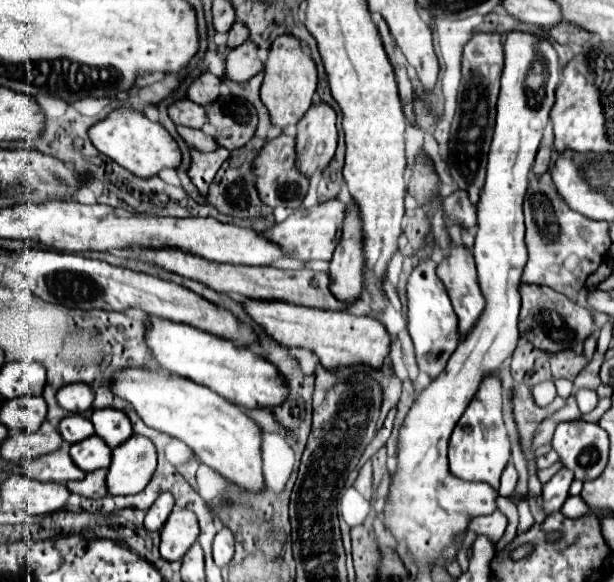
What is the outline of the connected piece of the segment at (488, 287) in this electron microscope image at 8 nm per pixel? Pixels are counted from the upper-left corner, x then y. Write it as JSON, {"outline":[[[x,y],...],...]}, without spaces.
{"outline":[[[521,32],[507,34],[505,68],[497,102],[497,126],[489,150],[487,182],[477,204],[477,236],[473,246],[479,286],[487,298],[487,306],[481,320],[449,358],[445,370],[419,394],[409,410],[399,432],[397,472],[385,498],[389,504],[385,526],[397,540],[405,538],[413,558],[423,560],[425,564],[441,558],[455,558],[455,534],[467,530],[469,518],[493,514],[497,510],[497,490],[483,482],[463,482],[449,472],[447,442],[455,422],[477,392],[483,374],[499,370],[521,338],[517,330],[521,308],[519,284],[527,262],[523,240],[523,196],[543,130],[549,122],[559,78],[561,68],[557,52],[547,40]]]}

